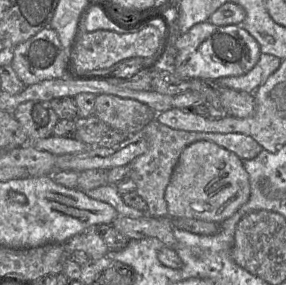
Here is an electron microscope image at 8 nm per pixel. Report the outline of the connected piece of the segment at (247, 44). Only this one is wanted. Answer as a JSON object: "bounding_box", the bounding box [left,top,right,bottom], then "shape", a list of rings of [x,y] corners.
{"bounding_box":[173,21,260,79],"shape":[[[209,21],[195,24],[176,40],[173,71],[181,78],[217,79],[249,72],[258,62],[260,45],[242,25],[216,26]]]}

